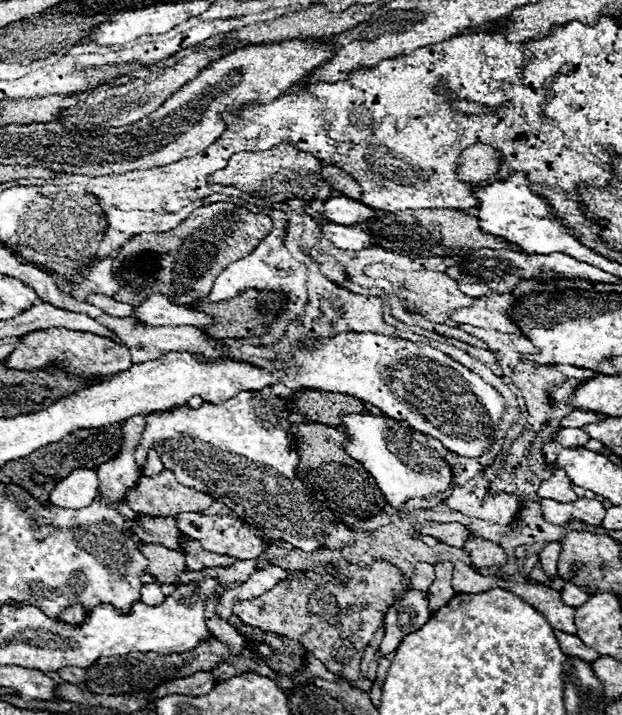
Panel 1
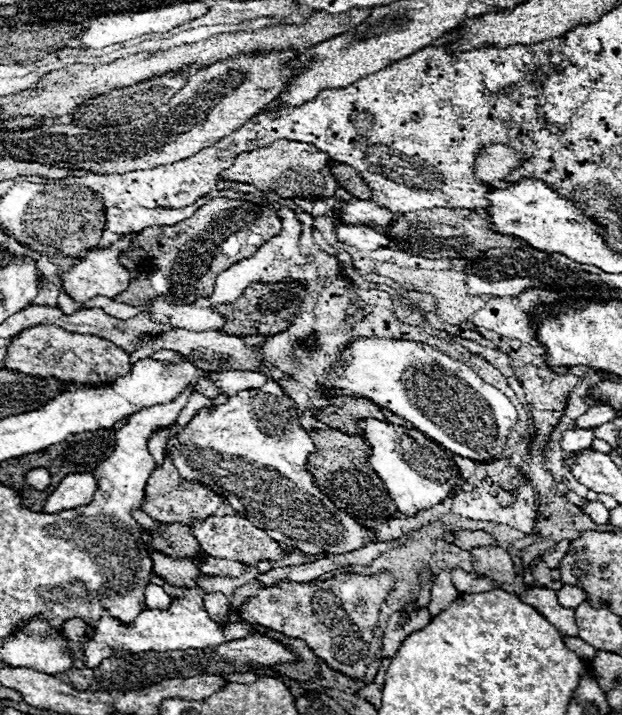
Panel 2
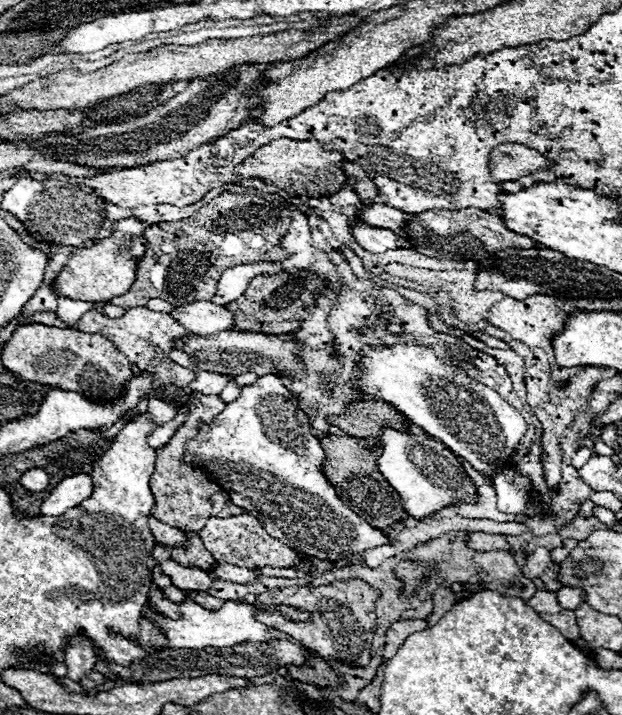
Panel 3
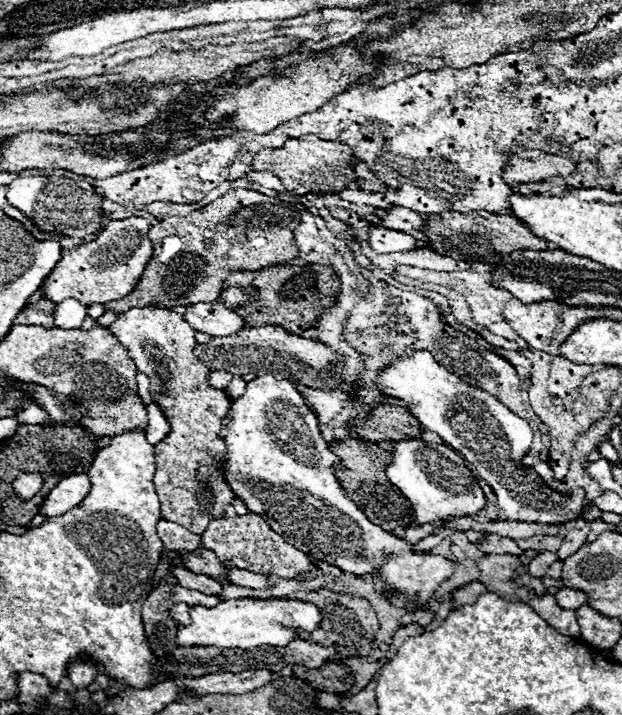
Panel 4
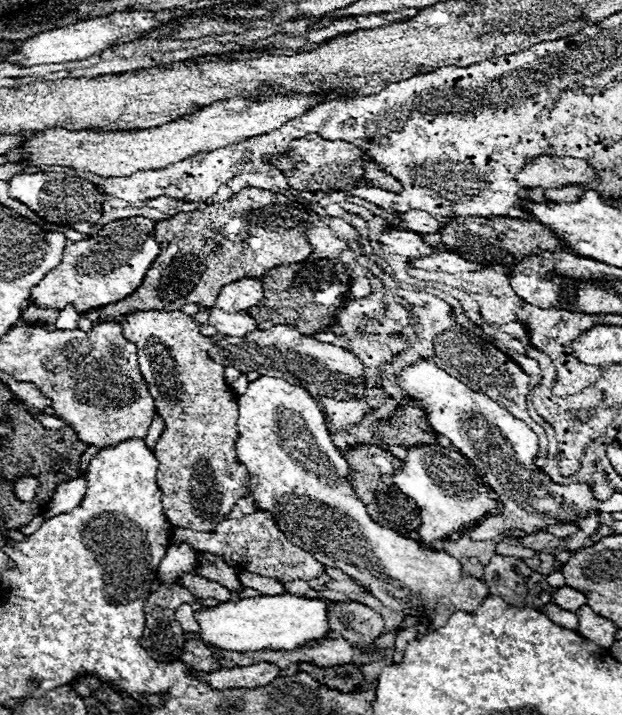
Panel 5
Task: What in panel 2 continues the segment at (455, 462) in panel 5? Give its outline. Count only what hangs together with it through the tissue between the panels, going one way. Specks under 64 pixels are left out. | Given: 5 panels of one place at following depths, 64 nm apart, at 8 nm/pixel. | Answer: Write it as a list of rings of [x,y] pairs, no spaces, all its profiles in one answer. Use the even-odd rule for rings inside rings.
[[[364,418],[358,422],[358,426],[362,430],[360,438],[368,444],[372,452],[368,464],[372,464],[372,470],[384,482],[384,488],[392,496],[398,512],[410,516],[416,514],[416,510],[420,508],[432,508],[462,484],[460,472],[450,462],[450,458],[438,448],[436,442],[426,438],[416,428],[376,418]]]

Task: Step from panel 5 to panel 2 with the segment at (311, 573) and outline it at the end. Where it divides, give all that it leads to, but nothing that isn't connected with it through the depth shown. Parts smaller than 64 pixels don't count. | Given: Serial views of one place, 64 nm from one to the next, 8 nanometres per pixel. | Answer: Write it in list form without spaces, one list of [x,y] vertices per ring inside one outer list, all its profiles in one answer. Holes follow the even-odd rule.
[[[208,516],[206,520],[202,522],[198,520],[196,524],[192,524],[190,530],[200,542],[202,550],[210,556],[222,556],[226,560],[238,560],[242,564],[256,564],[260,560],[278,560],[284,554],[278,542],[268,538],[266,532],[252,526],[250,520],[246,520],[244,516],[222,516],[222,518]]]

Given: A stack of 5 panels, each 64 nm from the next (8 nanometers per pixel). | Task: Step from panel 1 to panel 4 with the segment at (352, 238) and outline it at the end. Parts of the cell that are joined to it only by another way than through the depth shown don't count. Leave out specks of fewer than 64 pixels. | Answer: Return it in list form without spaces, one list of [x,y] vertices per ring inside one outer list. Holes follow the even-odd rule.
[[[370,228],[368,230],[368,244],[378,254],[416,250],[414,236],[408,236],[408,234],[396,232],[396,230],[388,230],[388,228]]]

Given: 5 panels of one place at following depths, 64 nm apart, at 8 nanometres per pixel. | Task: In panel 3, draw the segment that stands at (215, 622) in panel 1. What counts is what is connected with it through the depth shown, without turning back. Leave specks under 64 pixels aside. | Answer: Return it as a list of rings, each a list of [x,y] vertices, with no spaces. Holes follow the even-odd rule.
[[[190,592],[190,594],[192,594],[192,598],[194,598],[194,600],[198,600],[198,604],[202,604],[204,608],[208,608],[210,612],[220,610],[220,608],[222,608],[222,604],[226,602],[226,600],[222,600],[222,598],[210,596],[210,594],[200,594],[200,592]]]

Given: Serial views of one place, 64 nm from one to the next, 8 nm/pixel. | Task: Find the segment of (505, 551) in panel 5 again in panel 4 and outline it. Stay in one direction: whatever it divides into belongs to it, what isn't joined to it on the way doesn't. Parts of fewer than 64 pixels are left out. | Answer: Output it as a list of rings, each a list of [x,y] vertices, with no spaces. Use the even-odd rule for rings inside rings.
[[[488,534],[484,538],[480,538],[480,542],[476,544],[478,550],[486,552],[486,554],[492,554],[492,552],[508,552],[508,554],[522,554],[522,548],[518,548],[518,544],[510,538],[504,538],[504,536],[496,536],[496,534]]]

